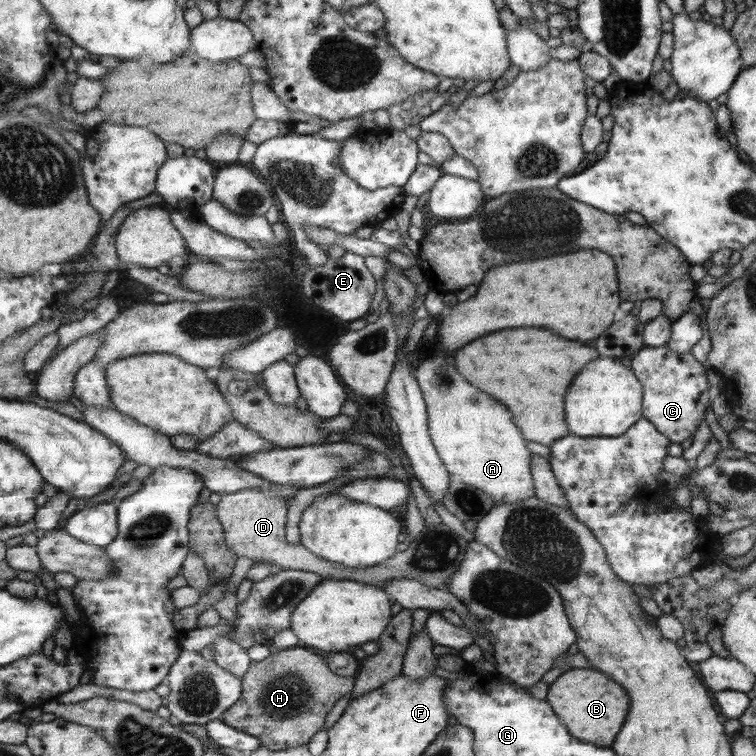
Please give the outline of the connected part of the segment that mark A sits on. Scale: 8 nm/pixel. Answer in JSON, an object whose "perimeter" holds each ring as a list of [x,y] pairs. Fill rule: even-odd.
{"perimeter":[[[450,353],[422,360],[415,370],[415,376],[427,406],[427,426],[431,441],[449,474],[458,475],[466,484],[480,488],[495,501],[496,505],[535,497],[536,484],[533,481],[530,450],[526,446],[526,440],[522,438],[520,428],[512,422],[510,410],[490,394],[472,386],[452,364]]]}

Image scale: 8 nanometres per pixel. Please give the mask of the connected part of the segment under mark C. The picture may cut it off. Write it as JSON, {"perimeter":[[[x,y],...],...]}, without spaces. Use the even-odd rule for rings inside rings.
{"perimeter":[[[668,345],[657,347],[644,347],[633,356],[632,366],[637,378],[644,384],[644,418],[650,420],[658,431],[665,434],[671,442],[681,444],[698,431],[698,427],[704,420],[706,408],[709,406],[710,394],[708,390],[708,370],[702,362],[698,362],[691,352],[672,352]]]}

